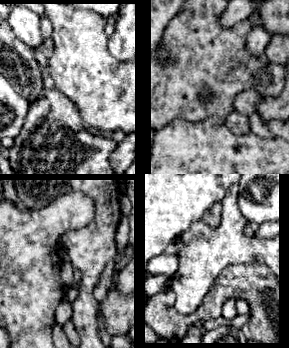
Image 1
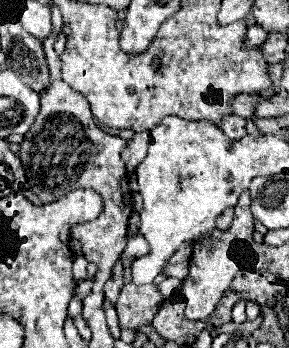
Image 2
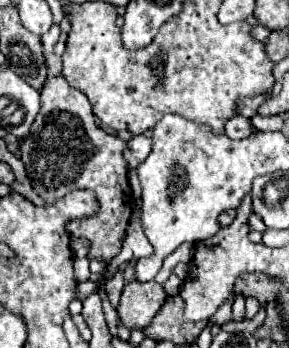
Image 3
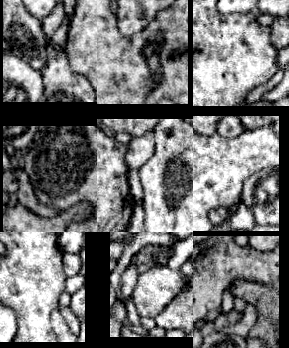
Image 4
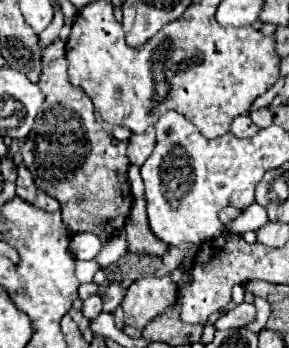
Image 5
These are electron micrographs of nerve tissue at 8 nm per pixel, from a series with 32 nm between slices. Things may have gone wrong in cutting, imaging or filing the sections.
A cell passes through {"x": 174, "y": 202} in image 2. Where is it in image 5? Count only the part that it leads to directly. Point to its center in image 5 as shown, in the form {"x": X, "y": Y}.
{"x": 188, "y": 179}

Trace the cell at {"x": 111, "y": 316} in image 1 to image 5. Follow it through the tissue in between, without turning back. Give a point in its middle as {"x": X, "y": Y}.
{"x": 147, "y": 299}

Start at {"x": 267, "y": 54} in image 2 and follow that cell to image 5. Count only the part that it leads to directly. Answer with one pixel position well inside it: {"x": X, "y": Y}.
{"x": 286, "y": 41}

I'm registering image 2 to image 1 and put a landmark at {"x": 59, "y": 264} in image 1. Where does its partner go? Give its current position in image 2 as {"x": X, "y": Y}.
{"x": 70, "y": 259}

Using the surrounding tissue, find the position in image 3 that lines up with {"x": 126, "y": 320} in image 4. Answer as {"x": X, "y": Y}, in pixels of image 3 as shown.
{"x": 113, "y": 332}

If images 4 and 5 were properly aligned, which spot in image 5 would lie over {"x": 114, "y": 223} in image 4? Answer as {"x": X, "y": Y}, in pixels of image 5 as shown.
{"x": 114, "y": 221}

